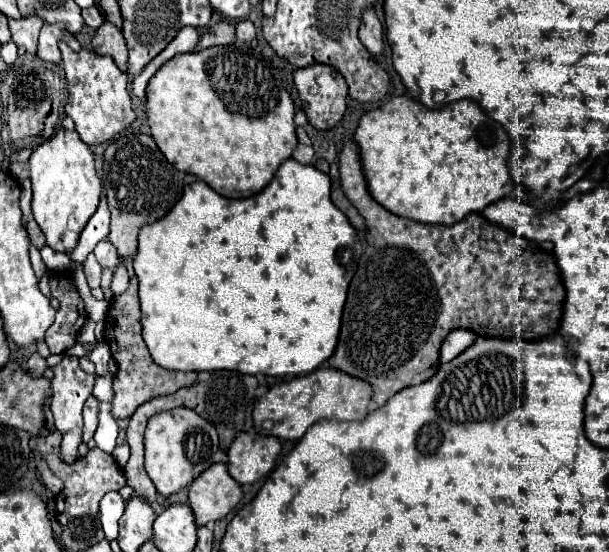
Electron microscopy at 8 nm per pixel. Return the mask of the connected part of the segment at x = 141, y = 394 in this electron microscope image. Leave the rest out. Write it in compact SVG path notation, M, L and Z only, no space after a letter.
M136 277L129 279L129 289L121 295L115 296L107 311L107 329L105 329L105 341L109 343L111 355L117 363L117 377L113 383L115 389L115 401L113 401L113 417L115 419L129 419L135 409L155 397L171 395L181 387L193 385L197 379L197 373L171 373L169 369L159 369L151 361L151 355L147 353L147 347L143 345L141 333L139 333L139 297L138 281Z

